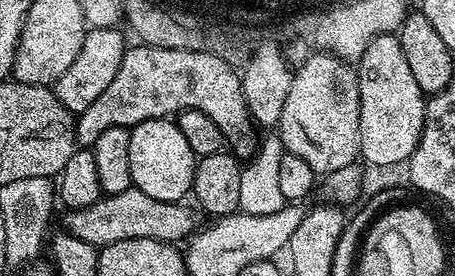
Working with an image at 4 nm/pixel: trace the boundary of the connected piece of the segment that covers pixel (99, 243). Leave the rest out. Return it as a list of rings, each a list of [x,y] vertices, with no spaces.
[[[132,186],[124,189],[124,193],[103,195],[84,209],[67,210],[64,231],[65,234],[99,249],[112,245],[116,241],[129,239],[155,239],[177,244],[178,239],[185,240],[193,235],[199,226],[198,219],[194,216],[195,208],[185,207],[186,205],[182,201],[176,203],[156,201],[156,197],[148,197],[148,193],[140,193],[138,187]]]

